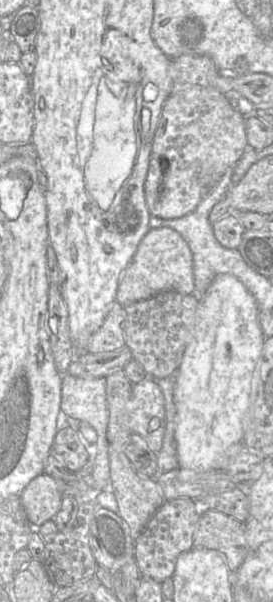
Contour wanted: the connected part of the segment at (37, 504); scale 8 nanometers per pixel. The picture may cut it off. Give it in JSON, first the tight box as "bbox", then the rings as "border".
{"bbox":[20,474,67,529],"border":[[[39,474],[23,490],[20,499],[30,524],[38,529],[58,513],[67,481]]]}

